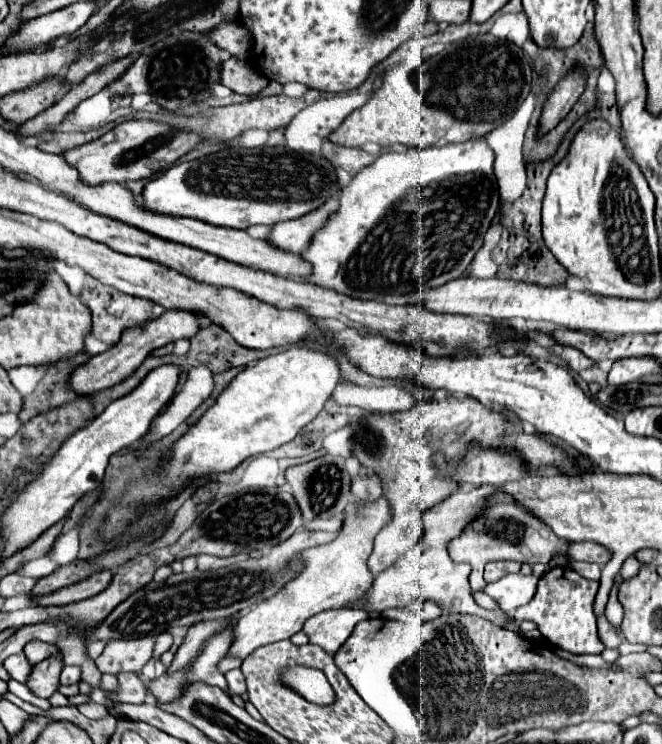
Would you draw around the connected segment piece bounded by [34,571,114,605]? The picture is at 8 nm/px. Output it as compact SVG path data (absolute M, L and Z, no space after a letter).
M98 571L76 585L64 587L60 591L46 595L46 597L34 597L34 603L36 605L70 605L70 603L88 599L92 595L98 595L100 591L104 591L110 585L112 577L114 577L112 571Z

